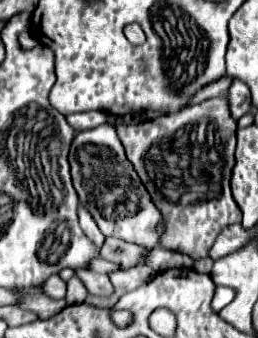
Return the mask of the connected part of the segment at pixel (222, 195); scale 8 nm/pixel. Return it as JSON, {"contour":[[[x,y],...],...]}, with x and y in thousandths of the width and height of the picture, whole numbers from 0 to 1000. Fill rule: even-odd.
{"contour":[[[868,284],[806,290],[682,337],[643,337],[581,361],[457,367],[450,391],[488,438],[496,473],[512,479],[589,598],[612,609],[628,633],[620,722],[636,734],[721,746],[752,769],[798,763],[814,746],[814,728],[837,716],[860,675],[876,675],[884,663],[930,657],[930,621],[891,568],[891,521],[907,497],[907,438],[915,438],[915,355],[899,355],[884,331],[876,290]]]}

